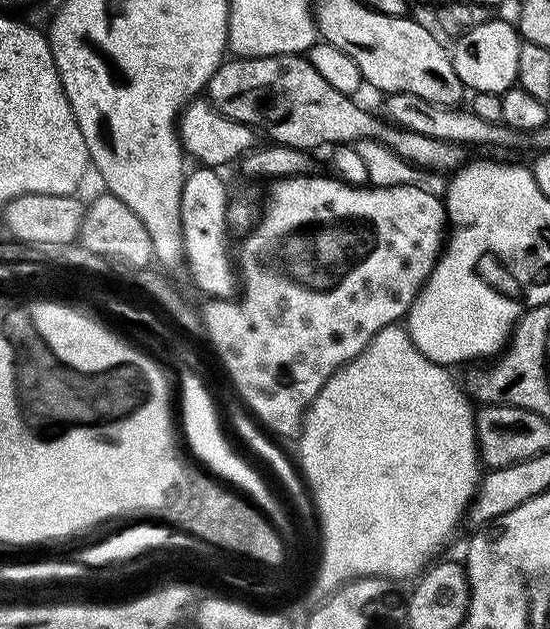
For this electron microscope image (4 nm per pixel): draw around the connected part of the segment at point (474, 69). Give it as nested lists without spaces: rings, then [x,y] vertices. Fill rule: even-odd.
[[[491,19],[472,27],[472,31],[462,34],[452,45],[452,56],[456,75],[463,86],[474,93],[503,94],[515,88],[518,72],[516,62],[520,60],[520,38],[517,28],[506,21]]]

